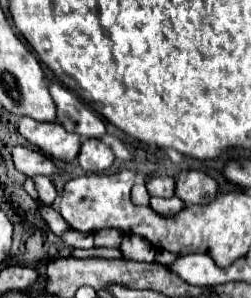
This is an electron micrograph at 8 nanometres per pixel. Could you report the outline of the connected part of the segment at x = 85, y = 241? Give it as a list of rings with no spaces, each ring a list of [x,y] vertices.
[[[69,229],[61,239],[69,247],[77,247],[77,249],[89,249],[89,247],[93,247],[93,235],[91,233],[81,233],[81,231]]]

